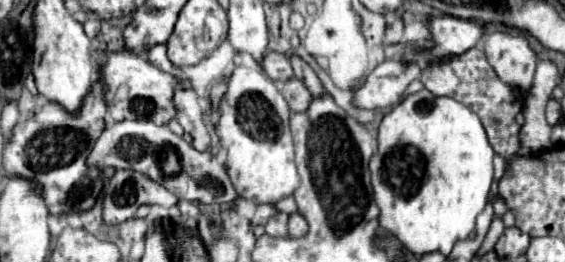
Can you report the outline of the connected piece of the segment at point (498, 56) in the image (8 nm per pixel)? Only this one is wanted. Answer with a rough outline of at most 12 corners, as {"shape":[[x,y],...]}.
{"shape":[[494,31],[486,59],[516,91],[532,87],[538,57],[524,35]]}

